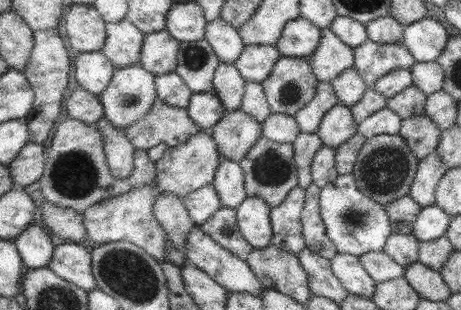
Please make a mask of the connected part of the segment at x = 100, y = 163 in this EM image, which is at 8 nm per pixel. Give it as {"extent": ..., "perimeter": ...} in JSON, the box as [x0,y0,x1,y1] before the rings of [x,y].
{"extent":[40,118,158,214],"perimeter":[[[66,118],[56,127],[49,151],[46,152],[46,170],[40,179],[44,197],[59,207],[68,207],[83,214],[89,207],[122,193],[155,185],[158,168],[148,150],[139,151],[137,169],[127,179],[116,178],[106,156],[106,139],[97,124]]]}

